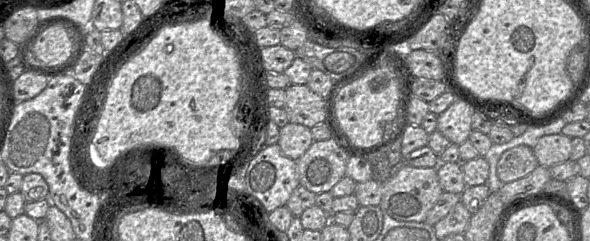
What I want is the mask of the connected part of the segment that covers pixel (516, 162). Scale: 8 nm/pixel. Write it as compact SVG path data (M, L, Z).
M518 145L502 153L497 164L497 175L503 183L527 176L539 165L533 148Z

